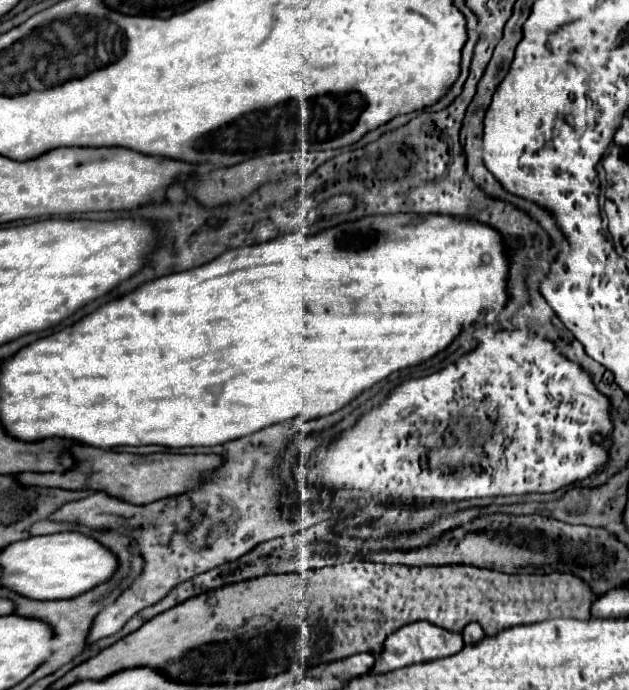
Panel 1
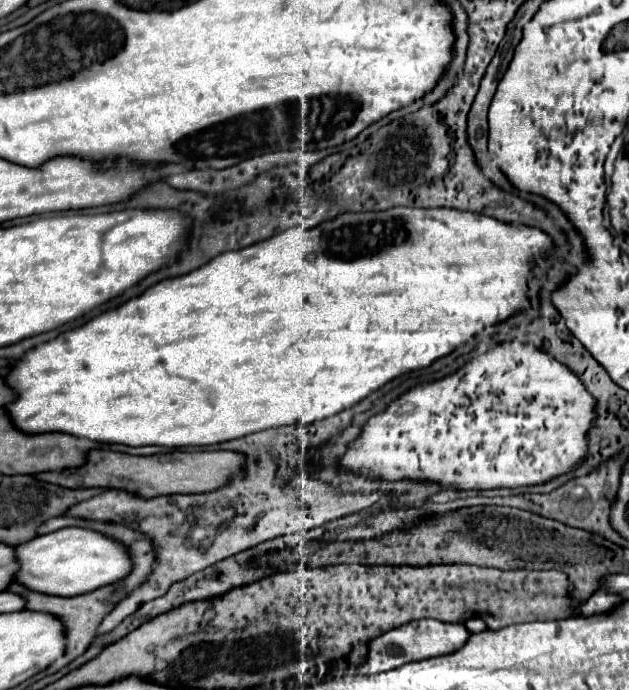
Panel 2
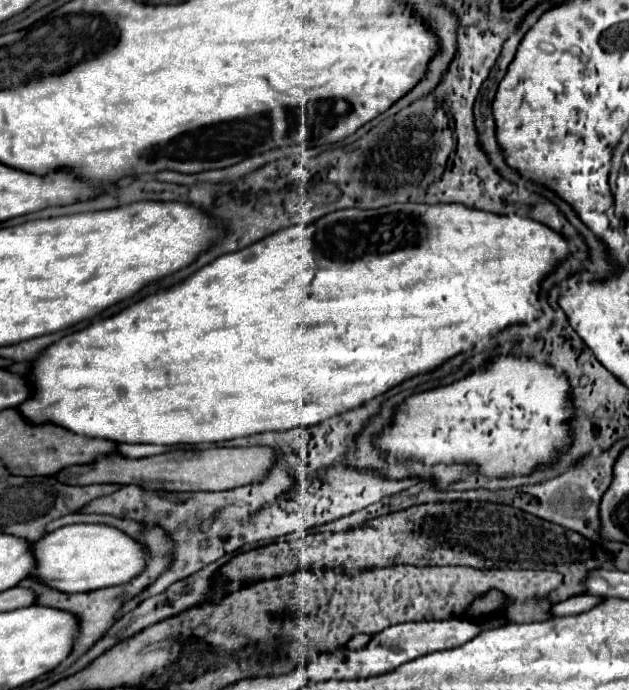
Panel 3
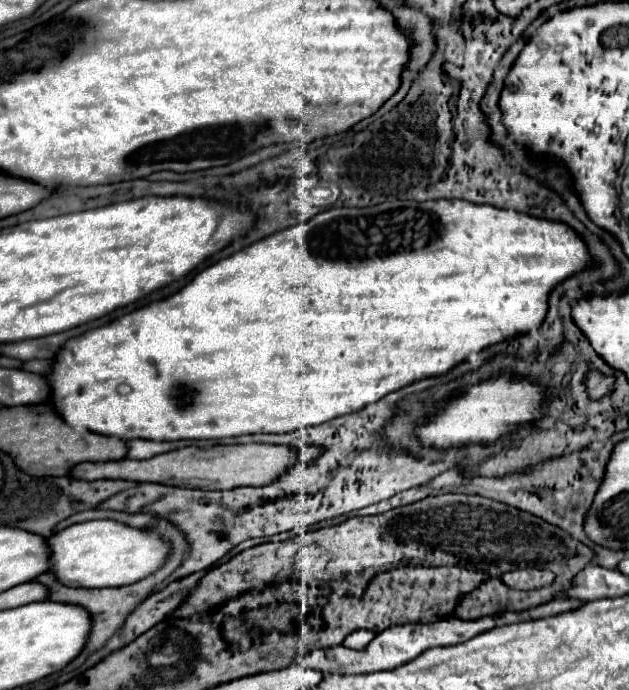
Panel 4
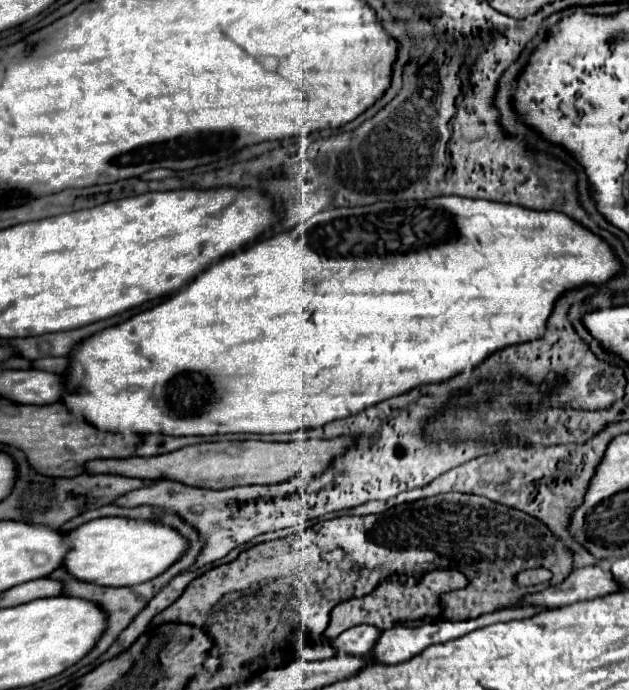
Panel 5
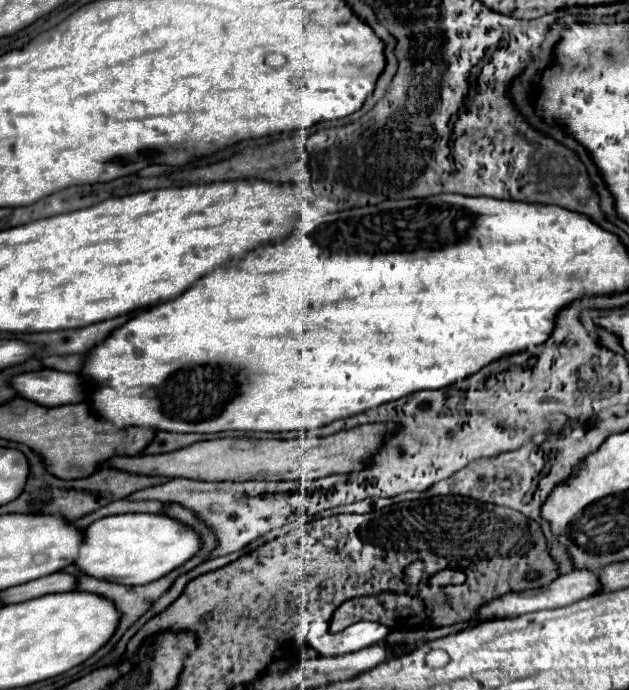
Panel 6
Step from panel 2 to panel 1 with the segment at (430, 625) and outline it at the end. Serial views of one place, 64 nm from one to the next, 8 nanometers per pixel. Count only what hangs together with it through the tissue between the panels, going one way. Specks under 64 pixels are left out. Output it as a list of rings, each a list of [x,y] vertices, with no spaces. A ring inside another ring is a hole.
[[[428,622],[408,624],[408,626],[400,628],[400,632],[394,632],[392,636],[388,636],[388,640],[384,642],[384,652],[376,656],[378,662],[376,662],[372,672],[392,672],[396,668],[404,668],[404,666],[422,664],[422,662],[428,662],[428,660],[438,660],[438,658],[454,656],[462,648],[464,648],[462,636],[456,634],[456,632],[438,628],[434,624],[428,624]]]

